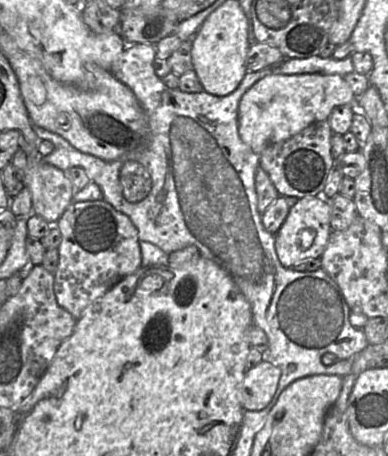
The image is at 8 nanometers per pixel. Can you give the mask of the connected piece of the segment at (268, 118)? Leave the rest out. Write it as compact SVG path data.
M338 74L267 75L241 97L238 133L241 140L260 155L269 145L291 138L312 123L327 120L336 106L355 103L355 94Z

